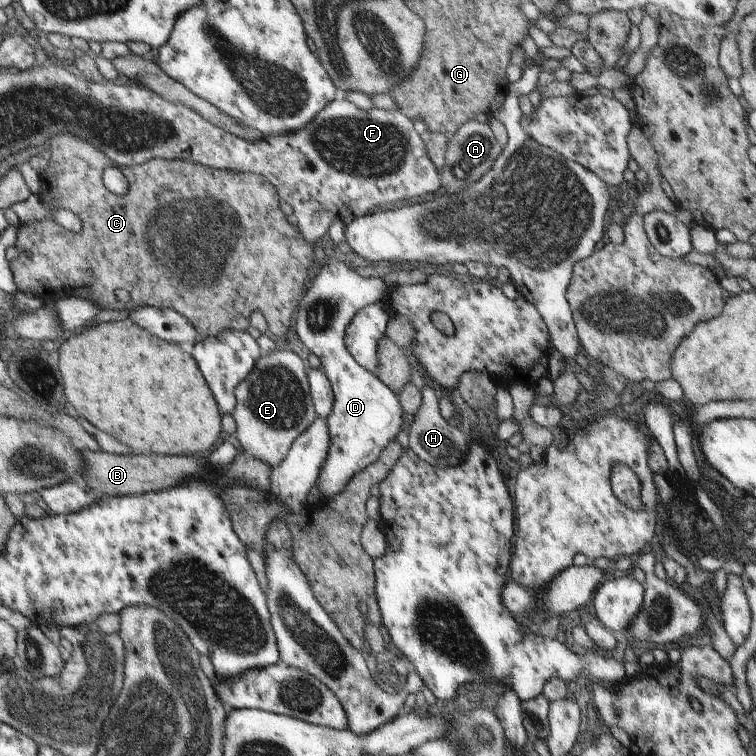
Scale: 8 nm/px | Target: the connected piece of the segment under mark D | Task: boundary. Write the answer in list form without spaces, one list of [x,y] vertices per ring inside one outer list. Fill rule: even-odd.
[[[328,260],[318,269],[316,278],[310,284],[310,292],[306,292],[298,310],[298,338],[320,360],[334,396],[333,411],[327,418],[332,443],[317,480],[318,504],[326,504],[338,496],[358,472],[380,458],[382,450],[396,440],[400,430],[406,426],[399,395],[377,375],[358,364],[345,345],[345,332],[358,312],[371,304],[380,303],[386,289],[386,282],[380,276],[362,278],[340,260]]]

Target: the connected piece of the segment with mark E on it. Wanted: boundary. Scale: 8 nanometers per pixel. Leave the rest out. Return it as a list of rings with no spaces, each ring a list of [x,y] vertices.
[[[278,349],[270,352],[268,356],[260,358],[252,372],[235,388],[236,404],[231,415],[236,422],[236,438],[244,452],[252,458],[256,458],[258,462],[268,464],[271,469],[278,466],[292,450],[293,443],[296,442],[298,436],[302,436],[316,418],[314,404],[312,404],[313,398],[310,398],[310,389],[308,380],[306,380],[304,364],[302,364],[300,356],[296,356],[294,352]]]

